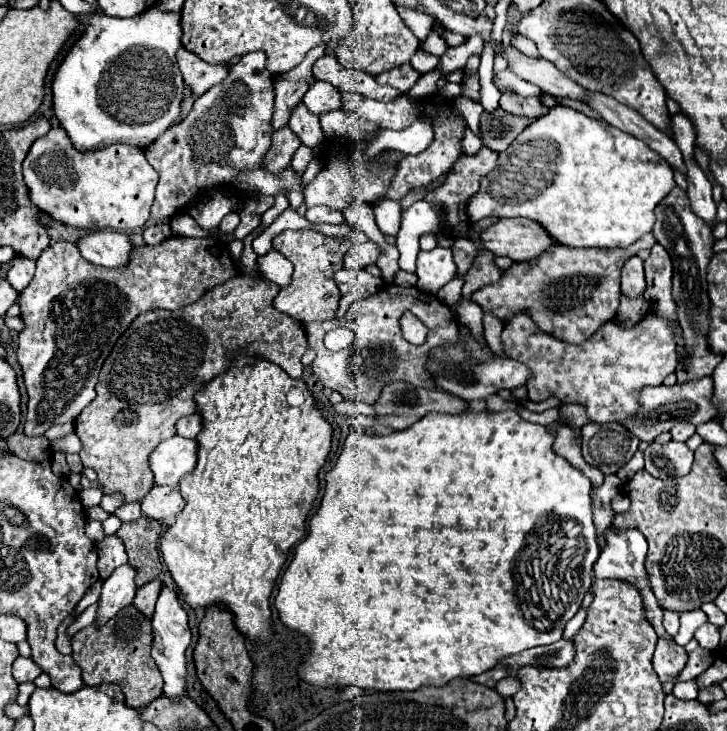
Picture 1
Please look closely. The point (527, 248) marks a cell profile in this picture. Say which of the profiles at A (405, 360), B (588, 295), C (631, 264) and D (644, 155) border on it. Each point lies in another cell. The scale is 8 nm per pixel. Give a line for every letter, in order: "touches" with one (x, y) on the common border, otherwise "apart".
A: apart
B: touches (537, 256)
C: apart
D: touches (535, 221)

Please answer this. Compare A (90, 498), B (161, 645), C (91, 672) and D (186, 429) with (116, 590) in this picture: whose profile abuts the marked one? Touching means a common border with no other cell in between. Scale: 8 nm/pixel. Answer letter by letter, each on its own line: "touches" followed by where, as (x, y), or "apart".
A: apart
B: apart
C: touches (113, 616)
D: apart

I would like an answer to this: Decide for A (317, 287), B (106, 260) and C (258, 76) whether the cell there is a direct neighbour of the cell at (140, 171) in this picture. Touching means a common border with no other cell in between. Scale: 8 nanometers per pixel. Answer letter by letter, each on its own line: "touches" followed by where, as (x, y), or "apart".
A: apart
B: touches (108, 228)
C: touches (157, 182)

